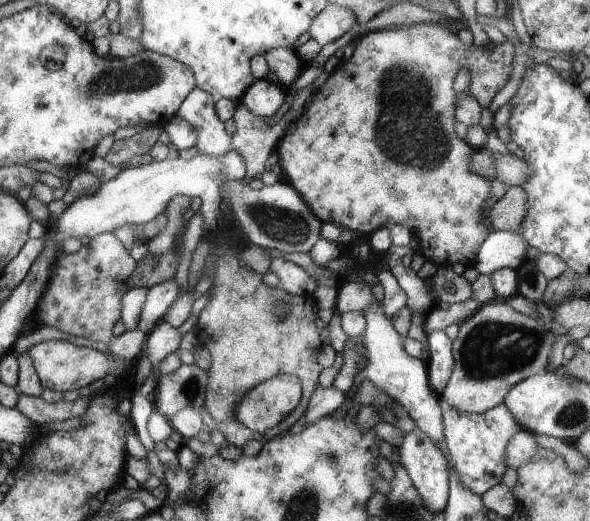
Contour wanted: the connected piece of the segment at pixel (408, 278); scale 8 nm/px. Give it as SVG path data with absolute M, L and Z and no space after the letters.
M402 264L395 265L390 269L399 283L399 287L405 291L407 295L406 306L410 311L430 311L437 301L429 295L429 289L425 287L425 279L418 277L416 272L410 267Z

